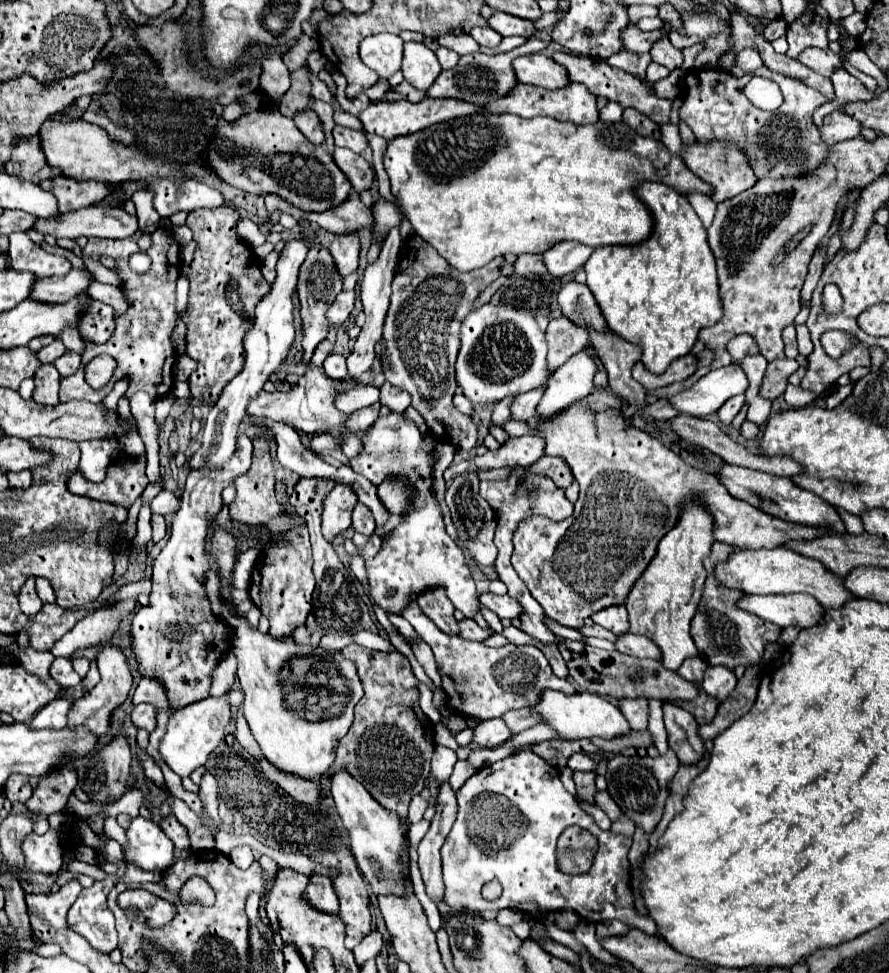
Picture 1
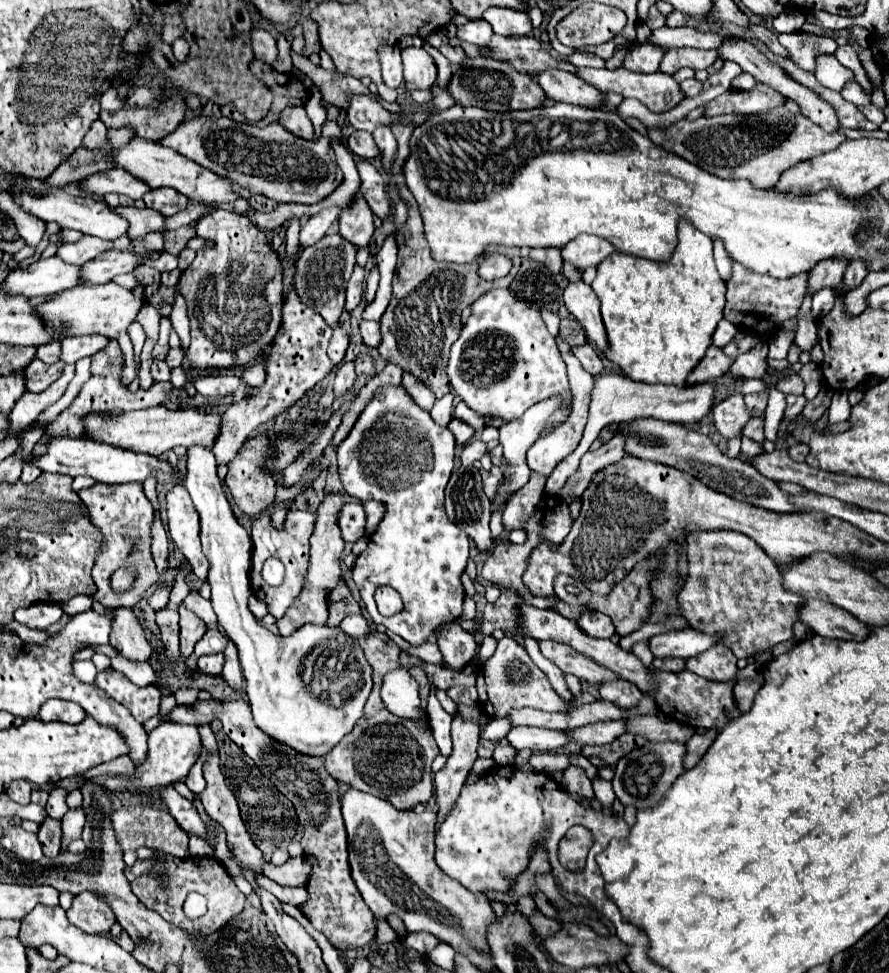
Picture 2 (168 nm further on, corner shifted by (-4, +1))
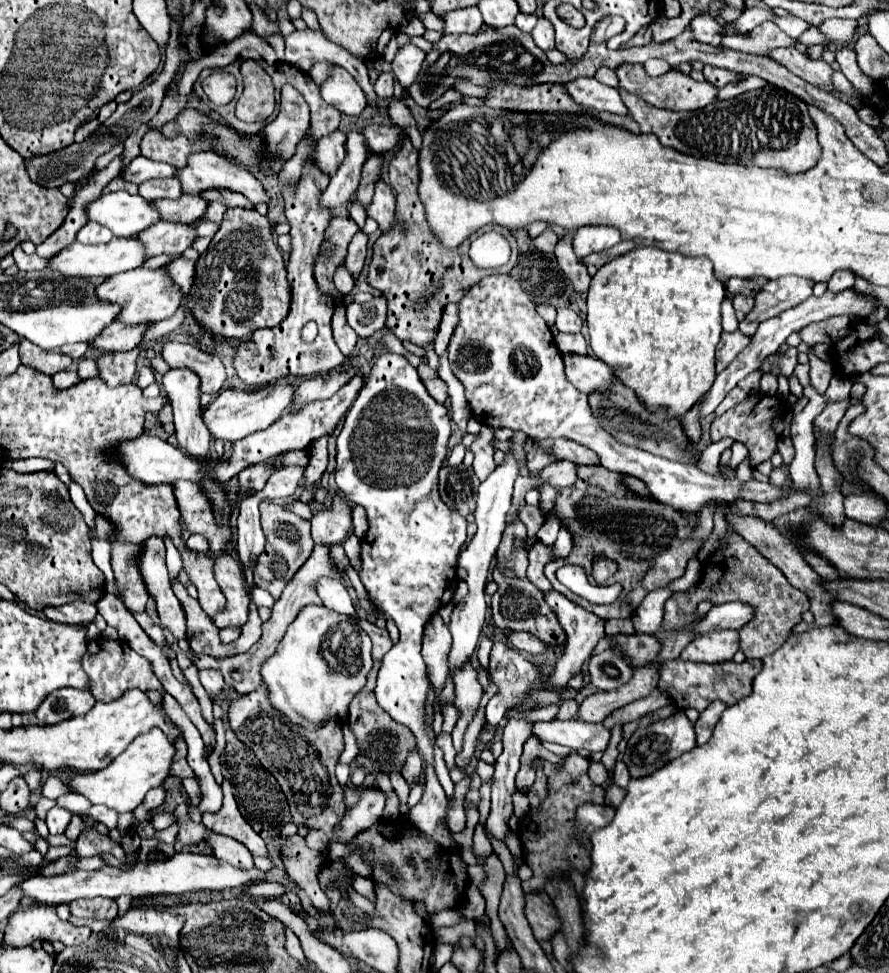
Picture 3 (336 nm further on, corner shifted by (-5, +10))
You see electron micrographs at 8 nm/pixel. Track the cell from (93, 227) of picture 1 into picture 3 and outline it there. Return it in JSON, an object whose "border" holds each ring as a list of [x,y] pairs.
{"border":[[[183,194],[179,200],[155,200],[161,220],[169,222],[195,222],[203,218],[207,204],[199,194]]]}

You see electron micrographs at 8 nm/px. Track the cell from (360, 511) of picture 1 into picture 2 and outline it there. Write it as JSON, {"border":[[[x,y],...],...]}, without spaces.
{"border":[[[350,501],[340,511],[340,531],[344,541],[356,543],[360,537],[366,535],[366,511],[362,503]]]}

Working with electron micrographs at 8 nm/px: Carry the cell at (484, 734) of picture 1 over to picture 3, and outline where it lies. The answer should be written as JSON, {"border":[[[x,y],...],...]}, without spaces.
{"border":[[[583,720],[535,722],[533,734],[539,740],[557,742],[571,750],[585,748],[591,752],[603,752],[611,738],[611,732],[603,724],[591,724],[591,722],[583,722]]]}

